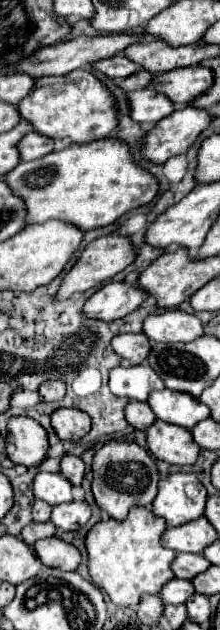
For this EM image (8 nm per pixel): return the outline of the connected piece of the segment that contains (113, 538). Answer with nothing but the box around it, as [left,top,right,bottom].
[85,507,177,607]

